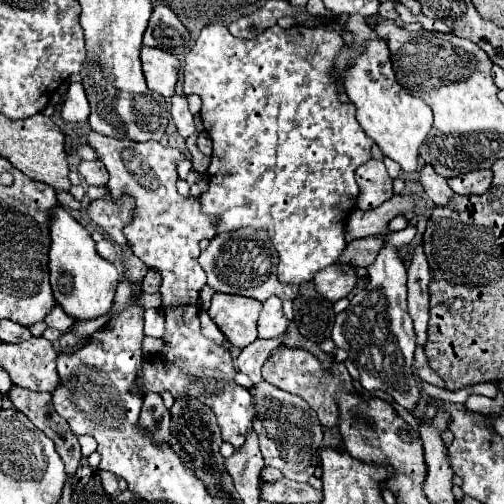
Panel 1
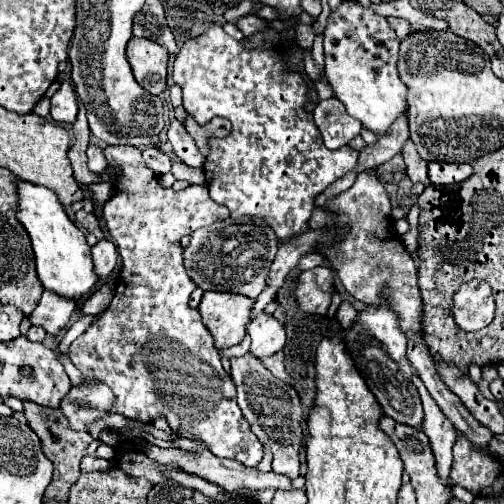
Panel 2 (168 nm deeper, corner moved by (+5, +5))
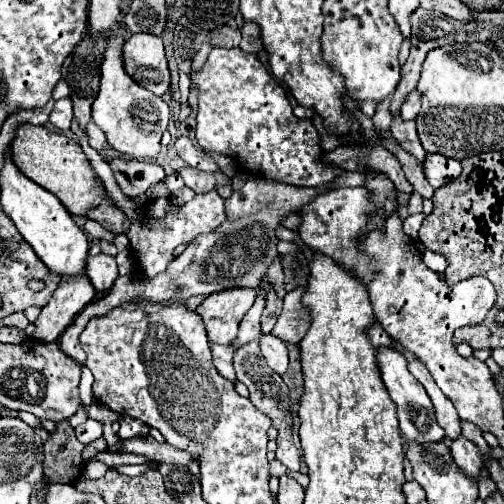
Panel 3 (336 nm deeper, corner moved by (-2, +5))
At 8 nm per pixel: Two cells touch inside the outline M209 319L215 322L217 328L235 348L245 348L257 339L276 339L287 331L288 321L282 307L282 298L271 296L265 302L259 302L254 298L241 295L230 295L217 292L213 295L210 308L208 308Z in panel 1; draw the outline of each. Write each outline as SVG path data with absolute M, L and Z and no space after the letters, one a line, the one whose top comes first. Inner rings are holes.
M217 292L213 295L209 319L235 348L245 348L258 339L257 320L263 303L241 295Z
M271 296L262 302L263 306L257 320L258 339L276 339L287 331L288 321L282 307L282 298Z

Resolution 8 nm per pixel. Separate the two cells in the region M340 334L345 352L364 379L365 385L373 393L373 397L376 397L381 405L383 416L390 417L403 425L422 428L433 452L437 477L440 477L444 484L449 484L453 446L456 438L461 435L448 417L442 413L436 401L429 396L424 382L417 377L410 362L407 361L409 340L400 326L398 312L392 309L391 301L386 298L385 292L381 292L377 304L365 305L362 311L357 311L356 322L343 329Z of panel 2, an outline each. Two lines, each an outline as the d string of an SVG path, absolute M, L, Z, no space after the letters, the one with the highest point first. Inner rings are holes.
M381 292L377 304L365 305L362 311L357 311L356 322L343 329L340 334L345 352L364 379L365 385L373 393L373 397L376 397L381 405L383 416L403 425L421 428L423 405L418 390L412 383L415 372L407 361L409 340L400 326L398 312L392 309L391 301L386 298L385 292Z
M414 374L412 383L418 390L421 403L423 405L423 421L421 421L422 432L428 439L433 452L433 460L437 471L437 477L444 484L450 483L450 473L453 463L453 446L456 438L461 435L456 430L448 417L442 413L440 407L433 398L429 396L424 382Z

